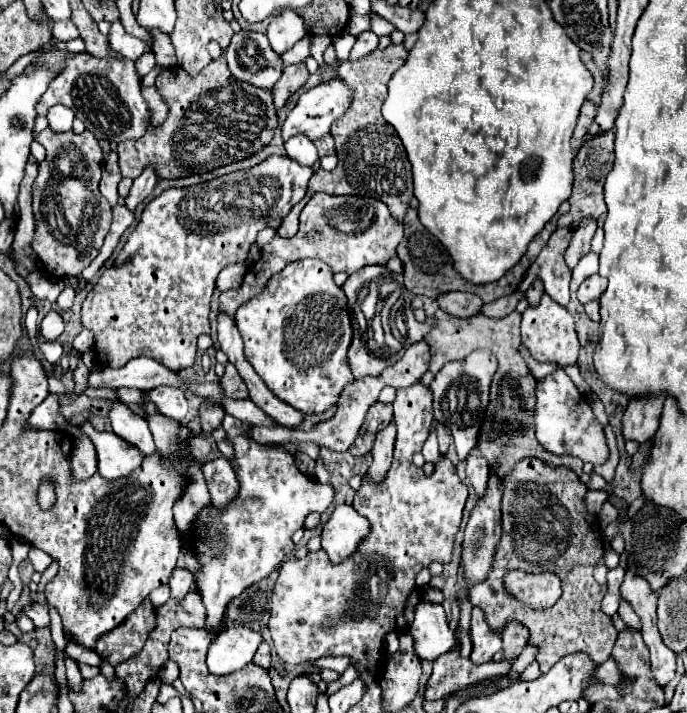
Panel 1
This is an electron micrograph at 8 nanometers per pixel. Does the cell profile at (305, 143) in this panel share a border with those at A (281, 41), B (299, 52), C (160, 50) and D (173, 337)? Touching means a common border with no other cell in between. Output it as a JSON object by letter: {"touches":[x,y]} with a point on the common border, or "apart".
{"A":"apart","B":"apart","C":"apart","D":{"touches":[297,161]}}

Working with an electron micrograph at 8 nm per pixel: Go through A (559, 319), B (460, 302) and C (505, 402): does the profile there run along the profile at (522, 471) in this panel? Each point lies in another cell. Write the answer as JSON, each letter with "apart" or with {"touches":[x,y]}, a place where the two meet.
{"A":"apart","B":"apart","C":{"touches":[517,462]}}

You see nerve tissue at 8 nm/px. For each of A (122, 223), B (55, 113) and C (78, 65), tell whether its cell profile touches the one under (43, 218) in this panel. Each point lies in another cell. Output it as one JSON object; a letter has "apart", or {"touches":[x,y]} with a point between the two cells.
{"A":{"touches":[102,243]},"B":{"touches":[59,130]},"C":{"touches":[92,133]}}

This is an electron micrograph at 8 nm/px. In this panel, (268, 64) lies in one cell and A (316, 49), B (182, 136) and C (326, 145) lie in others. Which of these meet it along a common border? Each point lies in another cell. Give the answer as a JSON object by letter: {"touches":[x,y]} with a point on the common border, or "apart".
{"A":"apart","B":{"touches":[239,80]},"C":"apart"}

